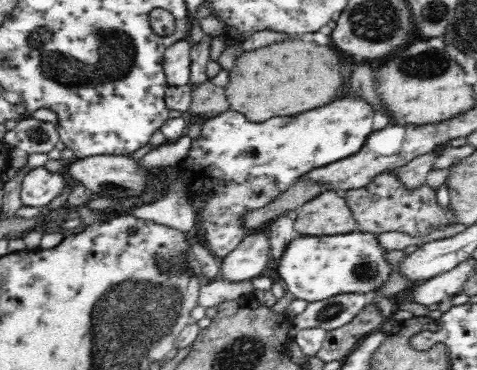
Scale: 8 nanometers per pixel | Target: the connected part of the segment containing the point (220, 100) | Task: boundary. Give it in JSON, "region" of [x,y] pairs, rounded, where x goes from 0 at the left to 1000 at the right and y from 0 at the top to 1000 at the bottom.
{"region":[[[442,219],[405,227],[400,238],[396,303],[405,303],[405,314],[430,319],[482,295],[470,238],[457,238]]]}

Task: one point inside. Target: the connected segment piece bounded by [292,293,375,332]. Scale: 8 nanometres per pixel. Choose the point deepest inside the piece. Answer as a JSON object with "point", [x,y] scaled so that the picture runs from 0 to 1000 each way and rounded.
{"point":[690,849]}

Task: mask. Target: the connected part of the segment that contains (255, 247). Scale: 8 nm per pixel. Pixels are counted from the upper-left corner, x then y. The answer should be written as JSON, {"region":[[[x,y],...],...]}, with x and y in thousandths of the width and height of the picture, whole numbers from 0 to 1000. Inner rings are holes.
{"region":[[[524,624],[520,638],[478,692],[463,700],[459,746],[451,754],[468,757],[470,762],[512,762],[545,749],[545,741],[558,730],[558,719],[566,708],[566,670],[564,638],[558,627],[539,624],[539,630],[526,632]]]}

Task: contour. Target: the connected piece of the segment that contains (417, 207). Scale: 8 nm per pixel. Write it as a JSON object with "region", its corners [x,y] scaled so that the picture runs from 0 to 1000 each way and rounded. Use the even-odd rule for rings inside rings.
{"region":[[[830,457],[790,470],[769,500],[755,508],[730,511],[723,538],[751,605],[751,627],[778,627],[788,635],[799,627],[843,627],[864,643],[889,643],[906,627],[935,622],[958,605],[952,565],[943,554],[927,559],[914,543],[914,511],[906,511],[895,492],[860,511],[839,484]]]}

